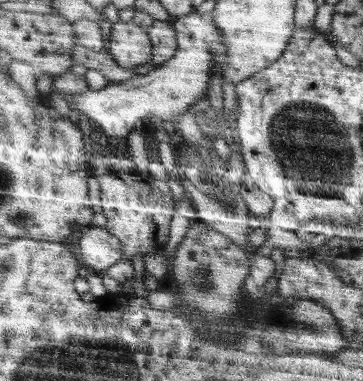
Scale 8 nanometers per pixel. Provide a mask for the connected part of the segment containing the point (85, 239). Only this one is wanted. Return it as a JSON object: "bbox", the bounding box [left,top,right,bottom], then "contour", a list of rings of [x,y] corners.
{"bbox":[79,227,124,271],"contour":[[[88,227],[79,233],[81,259],[94,271],[109,270],[122,261],[124,243],[107,227]]]}

